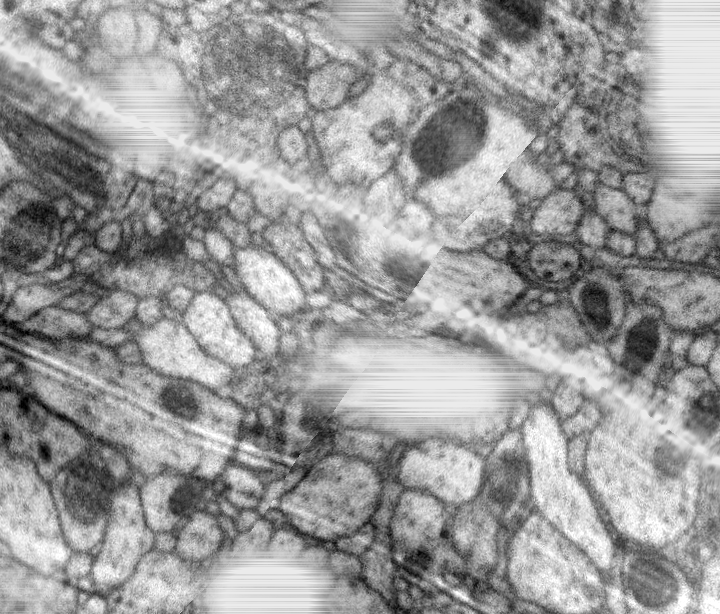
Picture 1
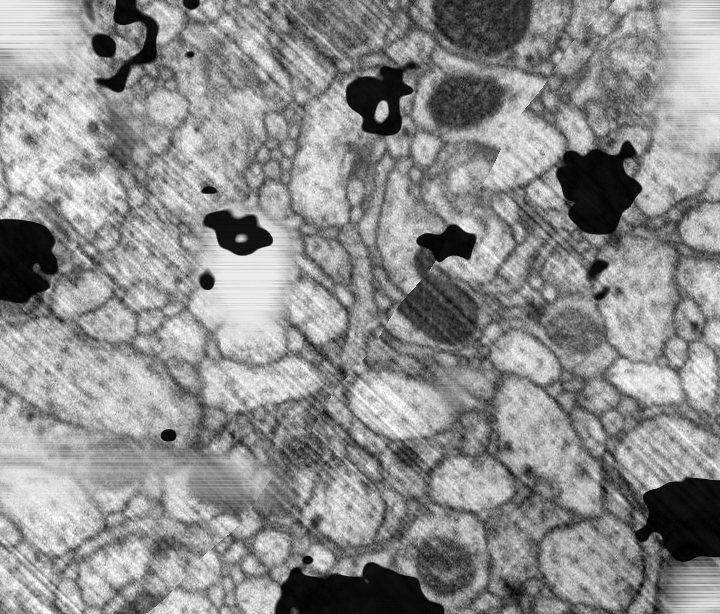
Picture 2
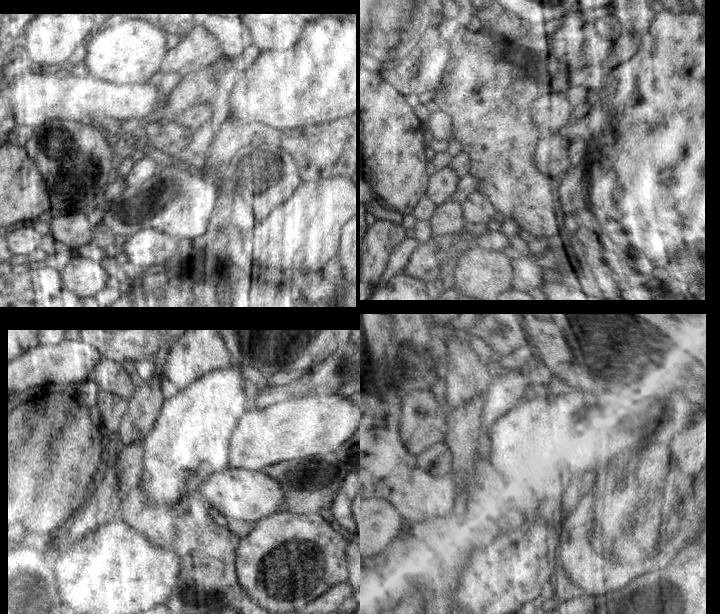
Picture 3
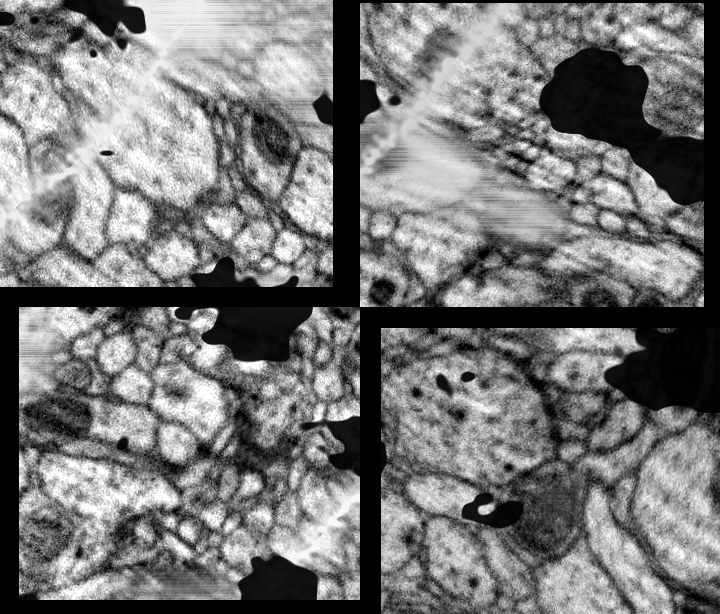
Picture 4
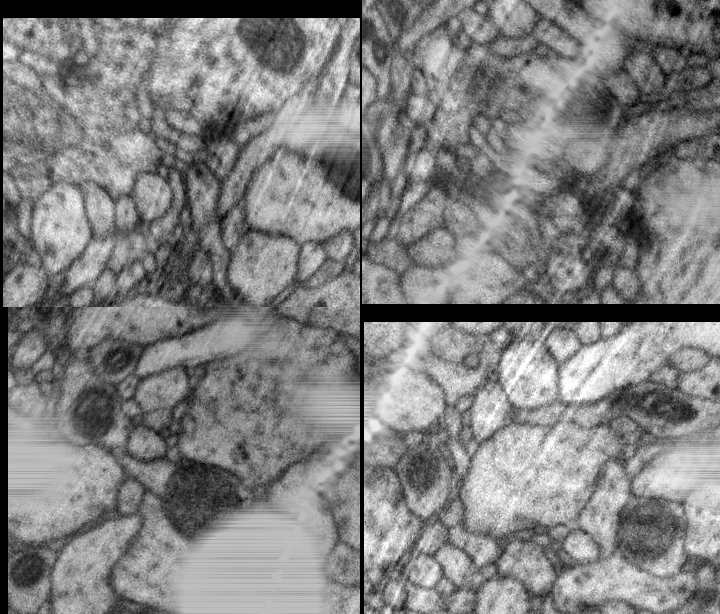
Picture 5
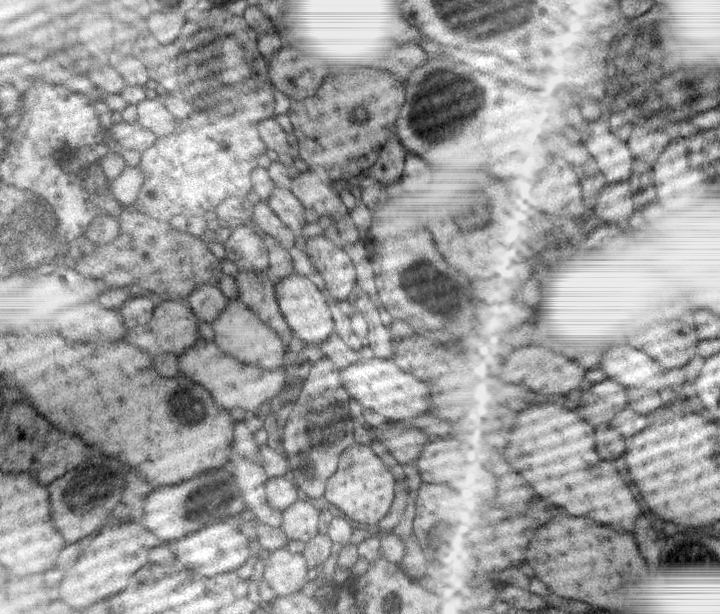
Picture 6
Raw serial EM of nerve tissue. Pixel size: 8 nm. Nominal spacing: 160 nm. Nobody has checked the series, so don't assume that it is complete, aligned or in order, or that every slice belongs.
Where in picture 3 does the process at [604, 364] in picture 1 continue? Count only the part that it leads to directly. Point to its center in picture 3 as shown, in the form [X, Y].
[72, 362]

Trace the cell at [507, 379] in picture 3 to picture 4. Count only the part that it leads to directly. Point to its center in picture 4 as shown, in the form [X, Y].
[602, 191]

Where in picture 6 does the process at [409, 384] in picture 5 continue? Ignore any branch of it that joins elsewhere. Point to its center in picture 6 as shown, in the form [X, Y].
[381, 386]

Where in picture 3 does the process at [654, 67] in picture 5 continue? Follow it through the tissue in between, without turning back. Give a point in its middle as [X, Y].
[632, 8]

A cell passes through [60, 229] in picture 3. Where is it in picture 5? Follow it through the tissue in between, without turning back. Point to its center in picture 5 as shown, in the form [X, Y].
[454, 564]

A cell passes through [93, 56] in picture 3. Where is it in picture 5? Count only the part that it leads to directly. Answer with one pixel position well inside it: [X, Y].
[528, 375]

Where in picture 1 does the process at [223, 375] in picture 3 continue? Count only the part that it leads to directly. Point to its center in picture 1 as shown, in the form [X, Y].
[545, 451]

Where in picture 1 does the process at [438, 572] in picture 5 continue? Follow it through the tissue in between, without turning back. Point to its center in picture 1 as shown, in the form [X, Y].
[284, 547]

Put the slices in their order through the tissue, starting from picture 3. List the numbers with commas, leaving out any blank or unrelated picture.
3, 2, 6, 1, 4, 5

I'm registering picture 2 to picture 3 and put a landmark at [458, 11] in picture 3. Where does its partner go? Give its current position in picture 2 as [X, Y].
[256, 0]

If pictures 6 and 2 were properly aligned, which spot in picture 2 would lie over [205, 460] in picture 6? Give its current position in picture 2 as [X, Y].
[201, 454]

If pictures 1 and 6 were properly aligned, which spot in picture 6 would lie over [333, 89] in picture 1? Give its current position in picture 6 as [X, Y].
[298, 86]

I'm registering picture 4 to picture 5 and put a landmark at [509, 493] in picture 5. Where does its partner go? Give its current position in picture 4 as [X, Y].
[185, 171]

